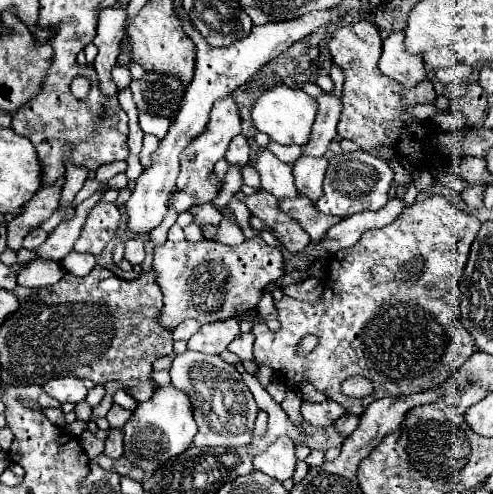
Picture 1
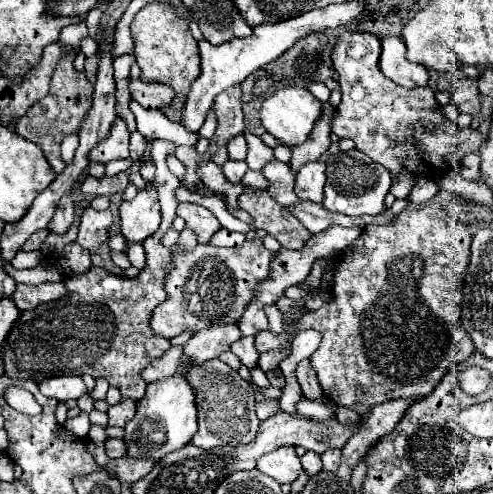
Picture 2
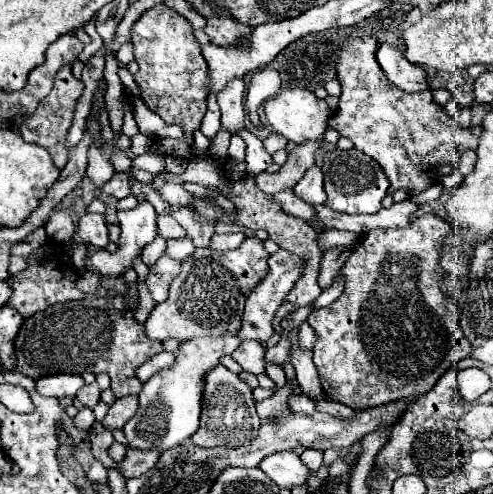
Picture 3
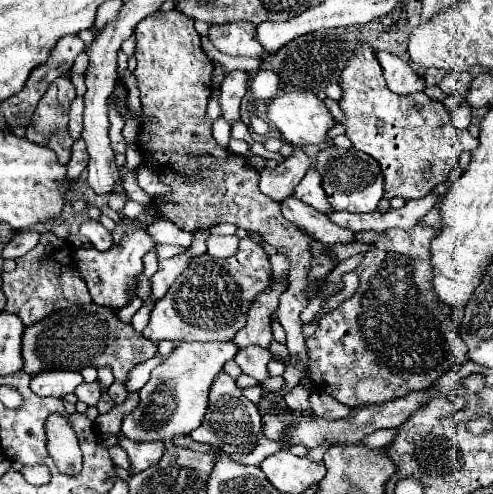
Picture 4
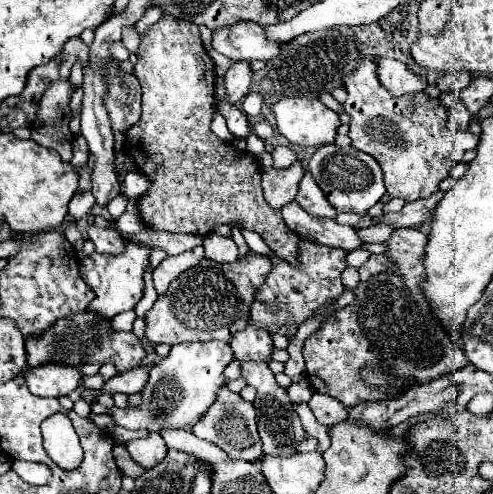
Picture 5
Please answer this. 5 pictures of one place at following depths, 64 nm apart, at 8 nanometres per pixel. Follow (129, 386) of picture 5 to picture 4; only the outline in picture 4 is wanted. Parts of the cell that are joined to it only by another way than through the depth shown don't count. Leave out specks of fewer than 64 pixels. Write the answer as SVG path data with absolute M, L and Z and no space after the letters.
M156 354L154 358L150 358L150 360L146 360L146 362L140 362L140 366L132 368L132 374L128 376L128 392L138 392L138 390L148 382L150 372L152 372L156 366L160 366L164 360L166 360L164 356Z

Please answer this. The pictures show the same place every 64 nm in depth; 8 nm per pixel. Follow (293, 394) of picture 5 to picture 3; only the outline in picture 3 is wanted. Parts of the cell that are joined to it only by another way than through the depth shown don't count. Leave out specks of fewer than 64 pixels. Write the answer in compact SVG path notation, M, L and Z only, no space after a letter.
M296 394L292 400L290 400L290 410L292 412L298 412L298 414L306 414L306 416L312 416L312 412L316 414L318 408L316 408L316 402L312 398L306 398L302 394Z

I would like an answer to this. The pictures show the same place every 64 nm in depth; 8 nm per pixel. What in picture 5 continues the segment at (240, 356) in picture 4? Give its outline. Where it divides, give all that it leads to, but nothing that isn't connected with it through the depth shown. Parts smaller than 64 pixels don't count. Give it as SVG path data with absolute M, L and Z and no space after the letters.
M244 360L244 362L240 362L240 368L242 368L242 376L246 378L246 382L258 390L258 396L254 400L254 408L258 414L258 432L260 432L266 456L296 454L298 442L304 440L304 428L302 428L302 422L286 396L286 390L276 384L274 374L270 372L266 362Z

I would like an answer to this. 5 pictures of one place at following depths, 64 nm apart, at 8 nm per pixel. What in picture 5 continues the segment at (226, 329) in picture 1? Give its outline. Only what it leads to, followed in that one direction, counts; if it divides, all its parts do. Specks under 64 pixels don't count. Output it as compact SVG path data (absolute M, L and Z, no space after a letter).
M184 342L172 346L170 354L160 360L152 370L146 388L142 390L142 404L136 408L104 408L95 403L92 414L112 414L114 422L128 430L144 428L148 434L160 434L166 428L192 428L204 418L212 400L216 398L216 388L226 382L222 370L234 360L228 342Z

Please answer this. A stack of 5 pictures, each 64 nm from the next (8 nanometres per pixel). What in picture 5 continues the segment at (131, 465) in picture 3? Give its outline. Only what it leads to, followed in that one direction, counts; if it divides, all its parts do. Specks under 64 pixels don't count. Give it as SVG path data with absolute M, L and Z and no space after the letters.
M160 434L156 436L146 436L142 440L130 440L124 444L126 450L130 452L132 460L140 464L142 468L152 468L156 466L164 456L166 456L166 442L162 440Z

